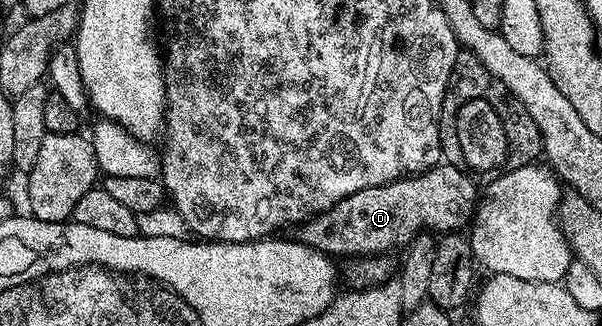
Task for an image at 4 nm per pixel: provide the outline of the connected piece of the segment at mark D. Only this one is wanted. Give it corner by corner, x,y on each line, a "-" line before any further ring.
440,164
428,171
418,175
404,176
394,182
372,188
360,189
352,196
338,201
332,208
318,214
301,225
299,241
308,247
314,247
323,254
331,257
375,257
392,252
390,250
410,245
415,238
419,237
425,230
432,228
438,234
455,233
465,229
473,219
477,205
480,200
480,190
476,188
475,179
464,171
449,164

